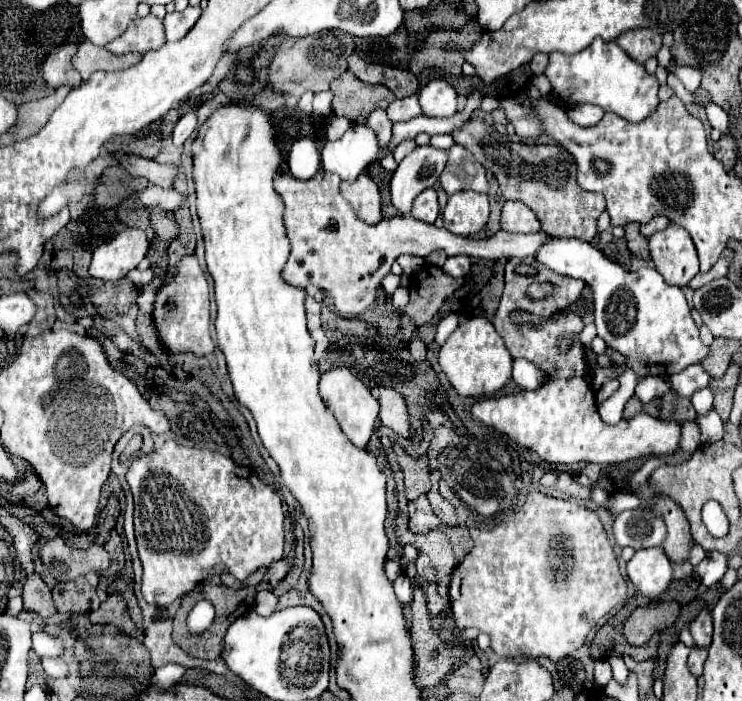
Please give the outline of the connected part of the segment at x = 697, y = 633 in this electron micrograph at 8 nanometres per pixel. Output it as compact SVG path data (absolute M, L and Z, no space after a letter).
M702 610L696 620L690 624L690 634L696 642L696 646L708 646L712 642L712 630L714 630L714 622L712 622L712 614L710 610Z

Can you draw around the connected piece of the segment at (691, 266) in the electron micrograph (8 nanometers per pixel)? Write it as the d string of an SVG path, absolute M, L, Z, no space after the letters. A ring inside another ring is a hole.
M670 224L666 230L652 234L650 236L650 254L652 254L652 260L656 264L656 270L664 276L664 280L668 284L686 286L698 274L698 254L696 254L696 246L694 246L690 234L686 230L682 230L680 226Z

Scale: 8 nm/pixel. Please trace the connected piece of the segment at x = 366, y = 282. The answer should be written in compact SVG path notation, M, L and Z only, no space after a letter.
M318 170L308 180L298 180L292 174L280 174L274 180L276 192L284 198L284 222L288 230L288 238L292 242L292 252L282 272L286 282L298 288L318 286L326 290L336 306L336 312L354 318L372 308L376 308L376 290L380 280L390 272L392 262L400 254L428 256L438 250L446 256L466 254L478 258L510 258L510 256L534 256L538 246L548 238L542 230L536 234L510 234L496 232L490 238L474 240L452 234L434 224L420 222L412 216L392 216L382 218L378 224L366 224L354 216L348 202L338 192L340 178L336 174Z

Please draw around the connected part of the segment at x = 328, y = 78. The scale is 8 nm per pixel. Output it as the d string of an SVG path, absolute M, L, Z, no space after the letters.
M324 30L312 36L288 38L276 48L276 56L270 64L268 84L276 90L302 96L306 90L322 92L330 88L330 82L348 70L346 60L354 52L354 36L340 30Z

